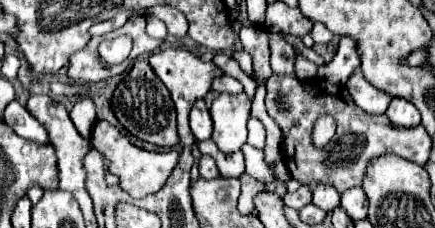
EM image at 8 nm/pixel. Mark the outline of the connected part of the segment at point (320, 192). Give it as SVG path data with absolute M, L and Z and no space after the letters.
M318 184L312 190L312 202L322 208L322 210L334 210L336 206L340 206L340 194L334 190L334 186L328 184Z

